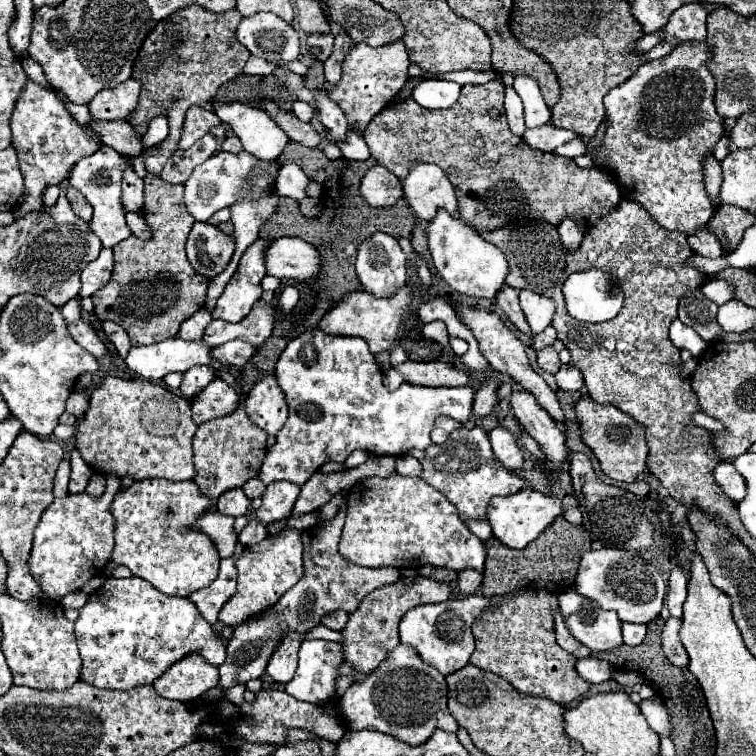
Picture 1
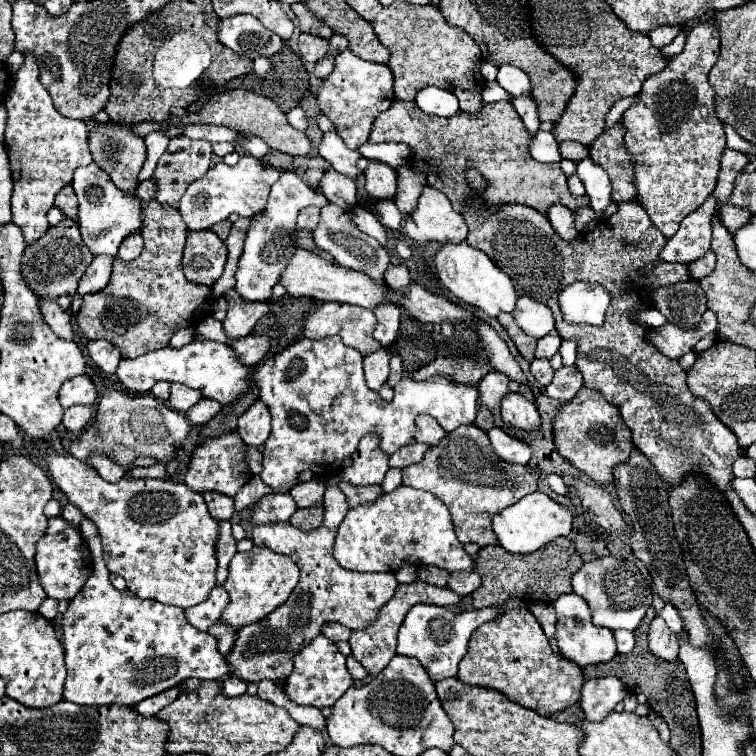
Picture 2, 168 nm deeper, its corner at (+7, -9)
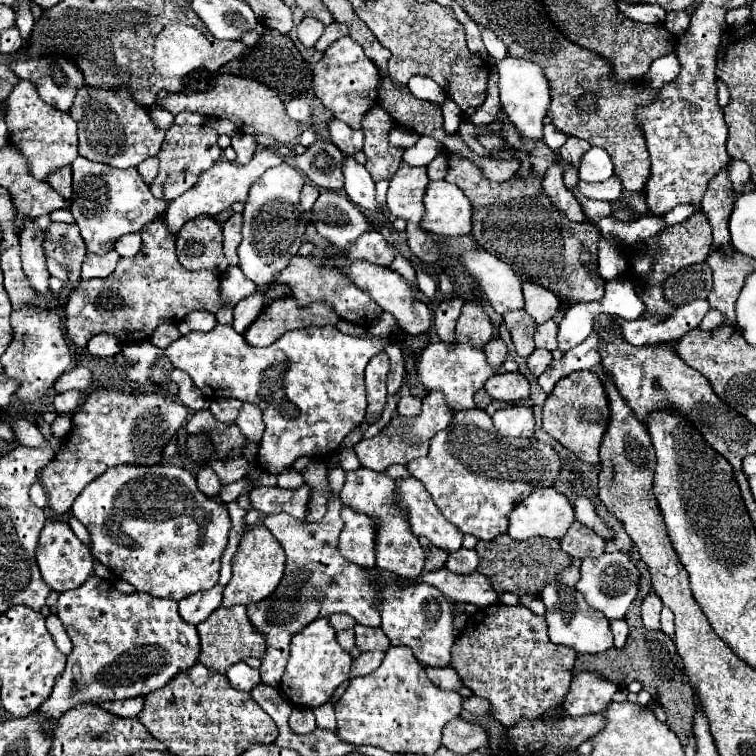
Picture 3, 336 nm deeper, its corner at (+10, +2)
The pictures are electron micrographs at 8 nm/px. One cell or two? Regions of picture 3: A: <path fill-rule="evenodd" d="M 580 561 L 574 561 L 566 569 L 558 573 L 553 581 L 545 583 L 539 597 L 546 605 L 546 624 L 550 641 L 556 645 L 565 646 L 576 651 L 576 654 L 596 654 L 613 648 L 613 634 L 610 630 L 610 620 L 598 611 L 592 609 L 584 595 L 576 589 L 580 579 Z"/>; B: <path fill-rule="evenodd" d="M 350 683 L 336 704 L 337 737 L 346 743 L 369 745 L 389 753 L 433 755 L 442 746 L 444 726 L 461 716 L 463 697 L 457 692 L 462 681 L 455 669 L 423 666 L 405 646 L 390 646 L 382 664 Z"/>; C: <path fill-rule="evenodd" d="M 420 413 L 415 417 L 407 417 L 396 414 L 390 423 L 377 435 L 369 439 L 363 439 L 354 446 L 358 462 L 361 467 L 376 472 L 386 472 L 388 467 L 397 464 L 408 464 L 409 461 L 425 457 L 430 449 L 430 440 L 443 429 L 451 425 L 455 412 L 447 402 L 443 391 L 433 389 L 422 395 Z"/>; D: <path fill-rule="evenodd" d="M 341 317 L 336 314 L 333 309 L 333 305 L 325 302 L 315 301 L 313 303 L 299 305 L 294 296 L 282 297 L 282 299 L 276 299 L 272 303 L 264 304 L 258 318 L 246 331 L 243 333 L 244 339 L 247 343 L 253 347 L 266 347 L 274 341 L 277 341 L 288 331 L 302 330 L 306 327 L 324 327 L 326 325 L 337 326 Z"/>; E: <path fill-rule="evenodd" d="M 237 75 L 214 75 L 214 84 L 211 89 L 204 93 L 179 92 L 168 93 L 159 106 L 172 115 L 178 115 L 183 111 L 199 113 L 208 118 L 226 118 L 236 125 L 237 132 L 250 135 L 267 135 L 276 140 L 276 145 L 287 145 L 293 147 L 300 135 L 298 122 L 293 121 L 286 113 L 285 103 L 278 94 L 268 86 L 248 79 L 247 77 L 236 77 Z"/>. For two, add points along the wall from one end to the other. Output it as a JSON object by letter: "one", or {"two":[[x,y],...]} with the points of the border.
{"A":"one","B":{"two":[[425,666],[425,674],[437,686],[456,691]]},"C":"one","D":"one","E":"one"}

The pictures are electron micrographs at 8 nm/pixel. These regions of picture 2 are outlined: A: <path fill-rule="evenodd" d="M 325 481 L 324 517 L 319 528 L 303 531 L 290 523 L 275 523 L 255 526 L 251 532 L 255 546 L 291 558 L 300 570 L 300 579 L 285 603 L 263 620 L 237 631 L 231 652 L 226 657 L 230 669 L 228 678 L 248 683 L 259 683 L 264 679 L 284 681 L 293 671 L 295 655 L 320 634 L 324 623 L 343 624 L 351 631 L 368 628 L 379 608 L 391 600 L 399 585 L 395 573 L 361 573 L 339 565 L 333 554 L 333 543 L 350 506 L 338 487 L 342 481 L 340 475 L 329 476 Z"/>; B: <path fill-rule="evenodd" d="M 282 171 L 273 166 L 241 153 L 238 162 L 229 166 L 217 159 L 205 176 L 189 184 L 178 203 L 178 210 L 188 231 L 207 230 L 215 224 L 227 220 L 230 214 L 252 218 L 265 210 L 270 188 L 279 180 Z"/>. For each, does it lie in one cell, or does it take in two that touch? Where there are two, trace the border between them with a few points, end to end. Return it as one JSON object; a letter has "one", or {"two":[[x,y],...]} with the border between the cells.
{"A":"one","B":"one"}

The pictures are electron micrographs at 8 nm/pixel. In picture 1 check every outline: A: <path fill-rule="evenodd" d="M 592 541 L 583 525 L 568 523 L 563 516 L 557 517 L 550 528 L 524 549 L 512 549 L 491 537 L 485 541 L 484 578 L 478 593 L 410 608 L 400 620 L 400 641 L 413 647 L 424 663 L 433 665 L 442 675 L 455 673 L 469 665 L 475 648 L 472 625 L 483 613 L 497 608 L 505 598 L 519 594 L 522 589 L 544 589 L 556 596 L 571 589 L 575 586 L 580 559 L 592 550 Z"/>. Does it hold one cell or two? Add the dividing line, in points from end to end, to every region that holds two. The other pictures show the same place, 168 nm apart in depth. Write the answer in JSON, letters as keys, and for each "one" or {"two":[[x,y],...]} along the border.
{"A":{"two":[[521,589],[516,588],[491,596],[483,596],[478,593]]}}

